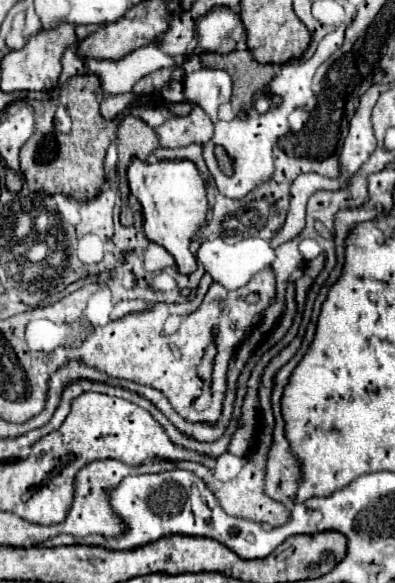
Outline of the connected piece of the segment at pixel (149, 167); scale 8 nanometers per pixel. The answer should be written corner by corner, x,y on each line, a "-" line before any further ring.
132,160
128,168
130,192
140,200
144,214
144,232
148,240
164,246
176,260
180,274
190,274
196,268
196,258
188,250
192,236
206,220
208,200
206,186
196,166
190,160
166,160
156,164

